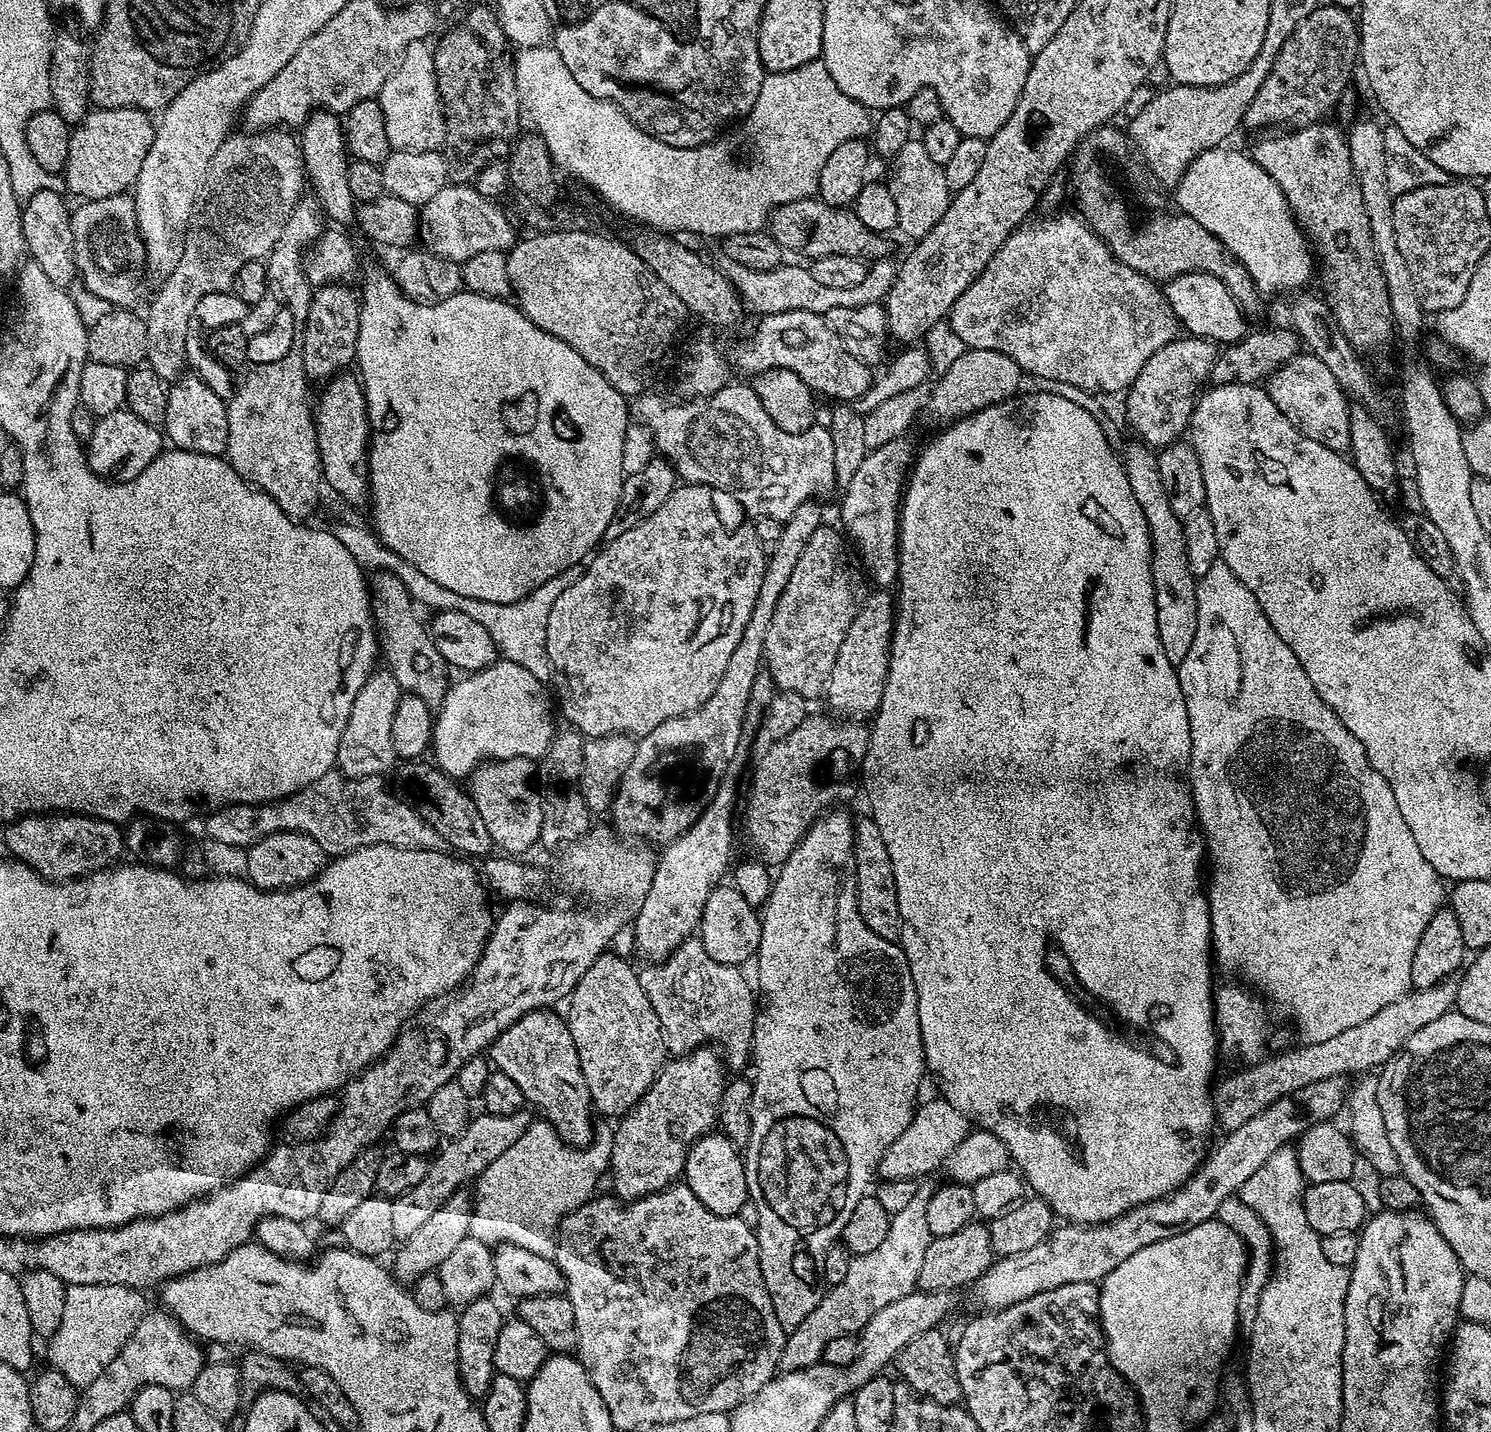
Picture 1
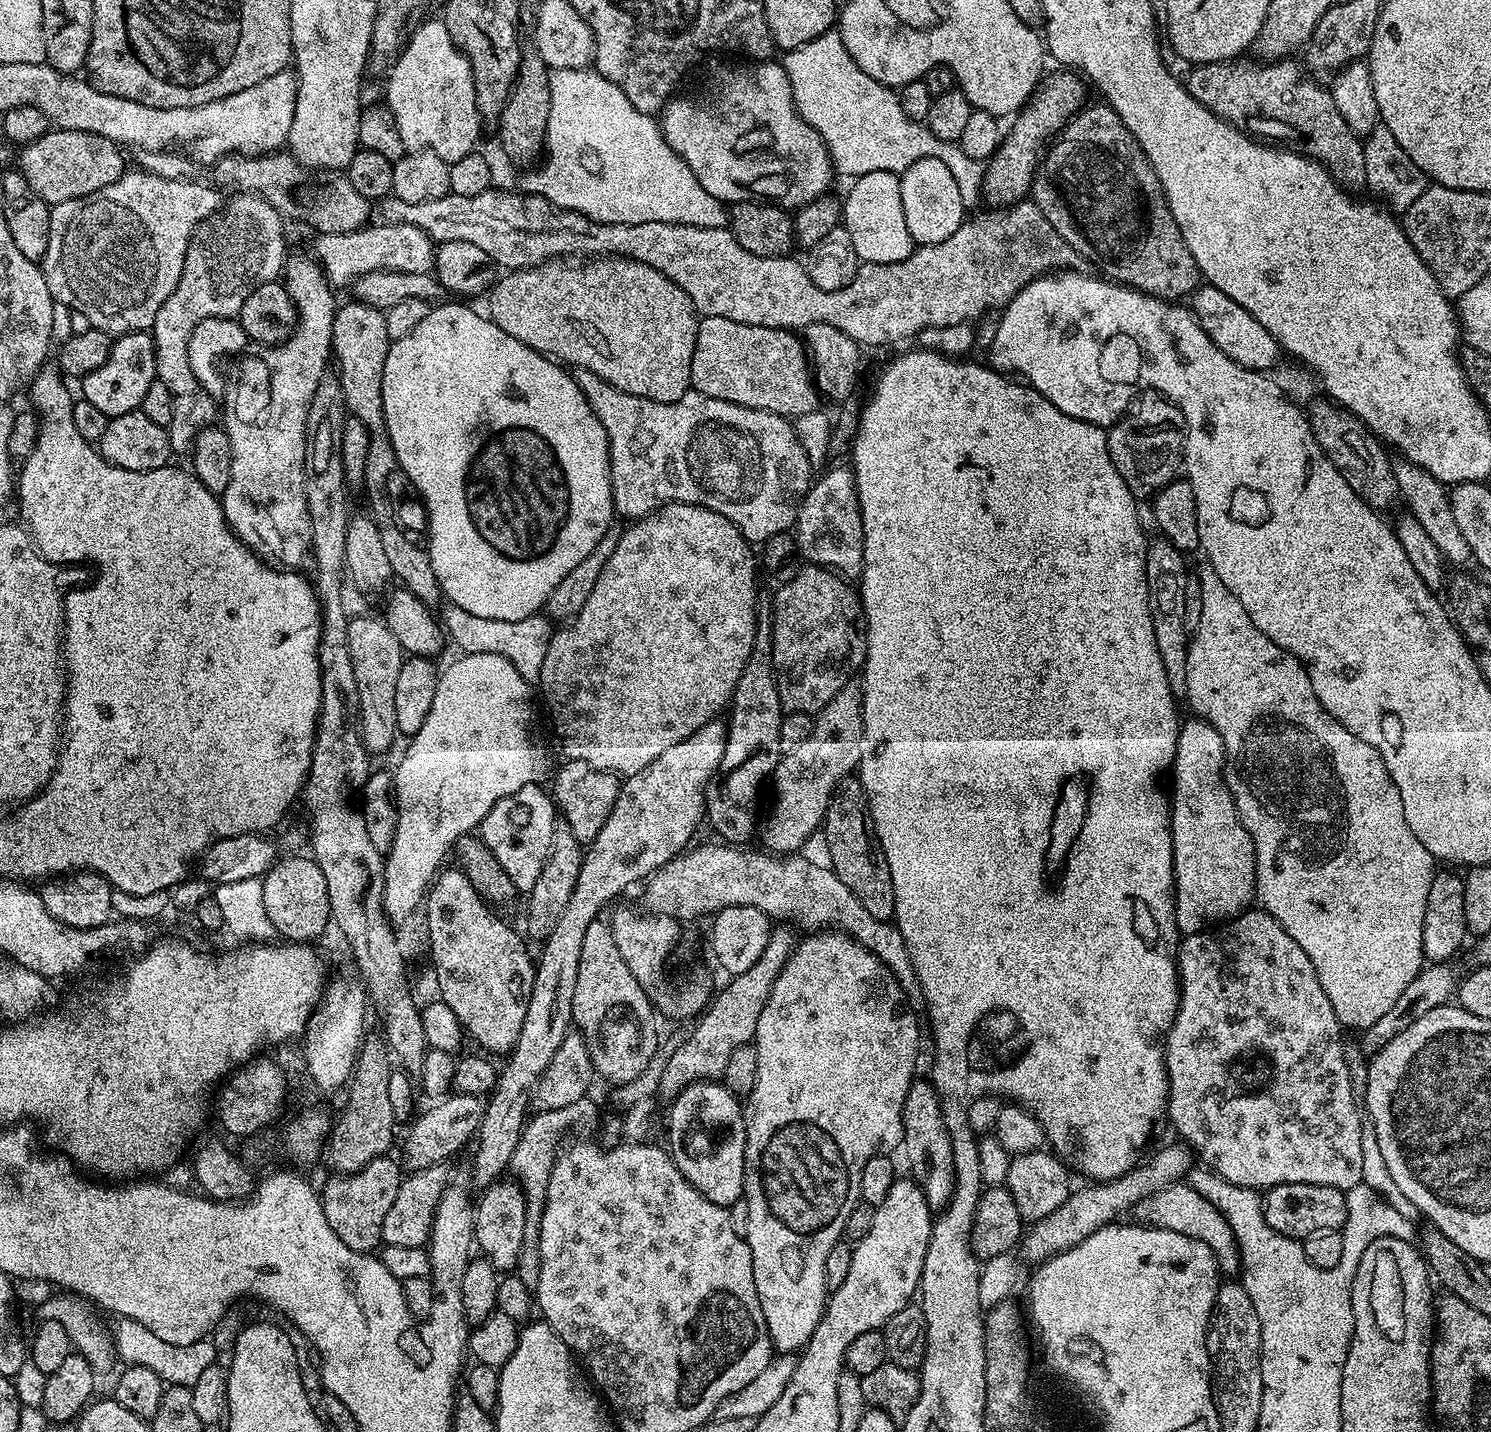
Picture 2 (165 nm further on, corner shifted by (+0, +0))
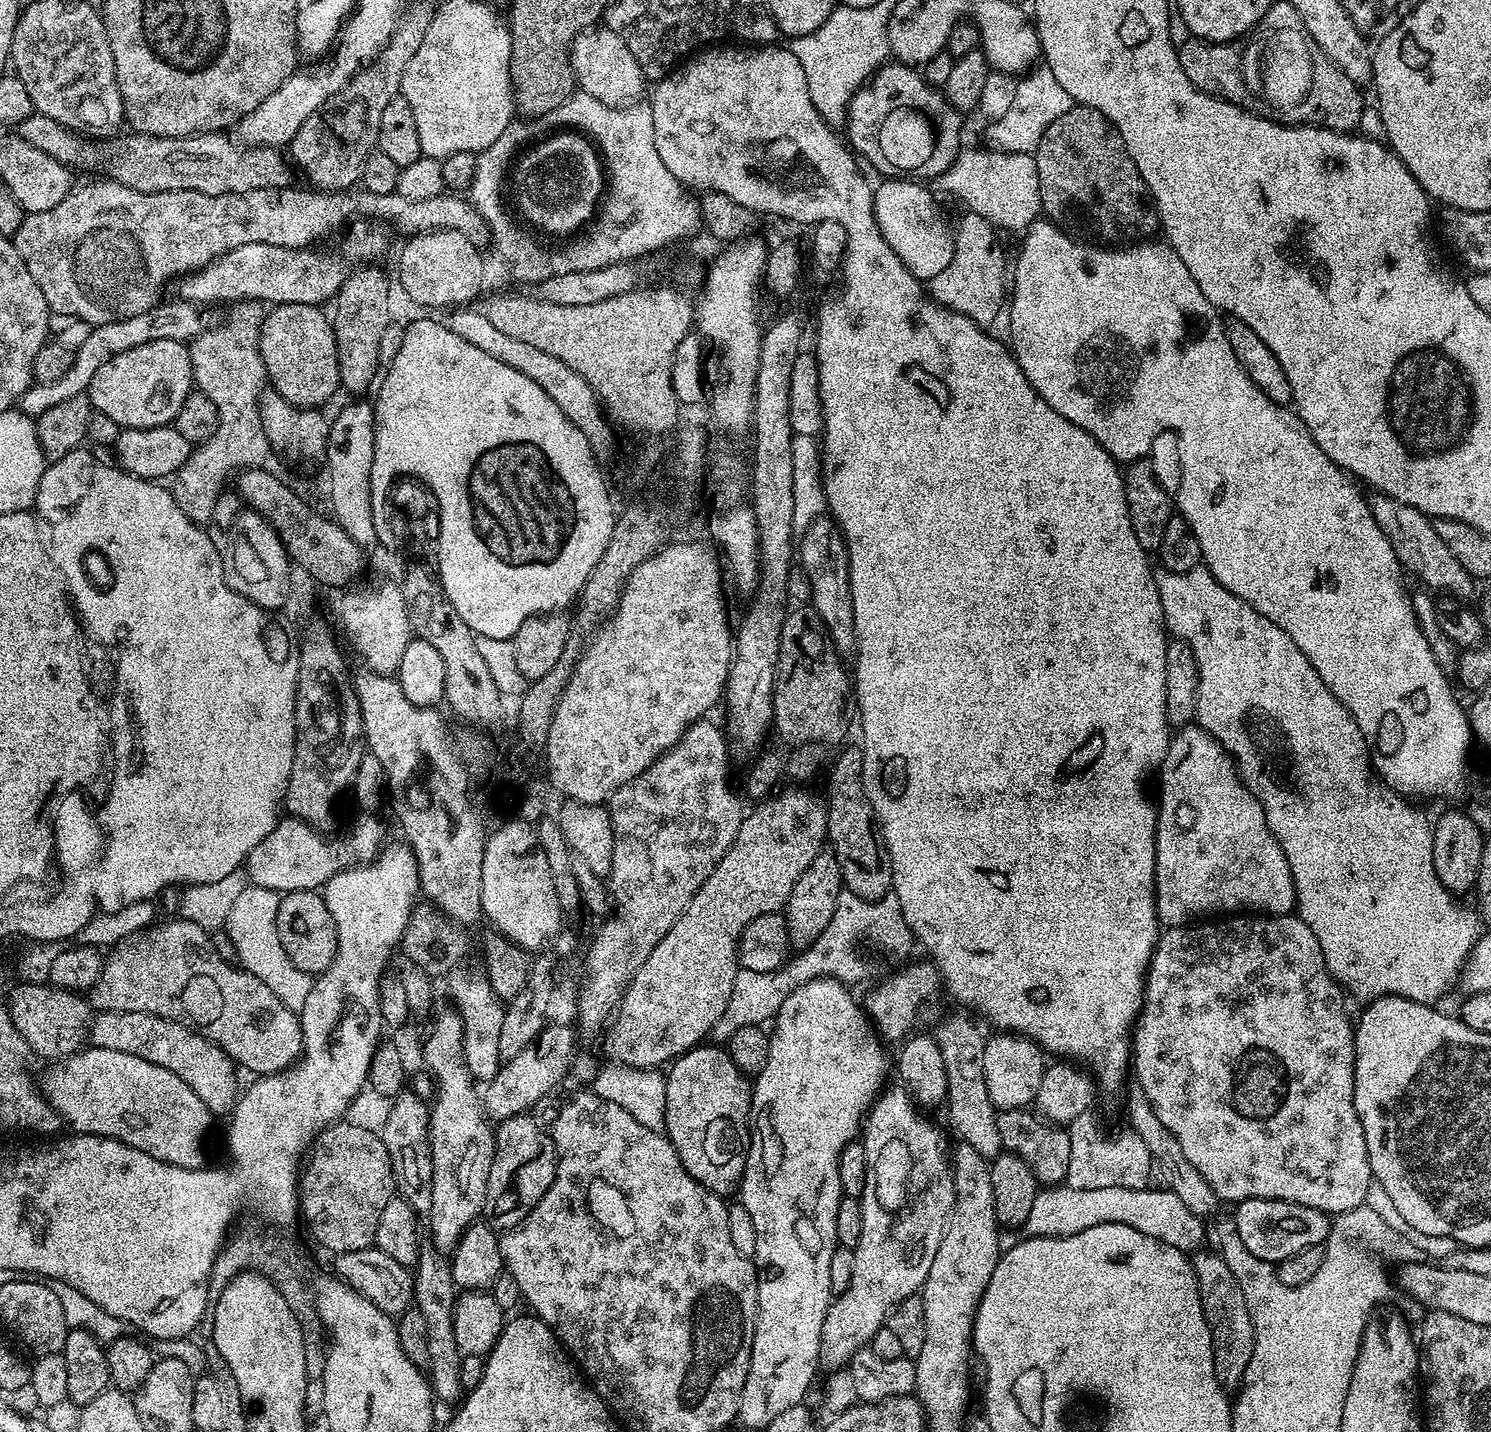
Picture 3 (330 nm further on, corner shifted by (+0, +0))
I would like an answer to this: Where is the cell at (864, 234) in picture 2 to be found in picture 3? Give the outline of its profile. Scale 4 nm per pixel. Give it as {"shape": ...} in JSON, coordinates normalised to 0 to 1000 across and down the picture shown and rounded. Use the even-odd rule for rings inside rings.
{"shape":[[[593,124],[591,126],[585,135],[589,161],[592,161],[592,166],[594,166],[597,175],[605,180],[608,189],[618,197],[623,197],[634,188],[641,177],[639,157],[636,157],[630,141],[625,138],[624,132],[617,129],[619,128],[612,124]]]}

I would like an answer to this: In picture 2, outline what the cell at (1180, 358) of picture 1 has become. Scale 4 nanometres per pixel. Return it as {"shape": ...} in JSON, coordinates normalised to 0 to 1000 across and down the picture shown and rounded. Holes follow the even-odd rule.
{"shape":[[[767,275],[742,300],[743,316],[755,339],[763,348],[775,347],[778,341],[789,334],[794,317],[794,291],[789,282],[777,275]]]}

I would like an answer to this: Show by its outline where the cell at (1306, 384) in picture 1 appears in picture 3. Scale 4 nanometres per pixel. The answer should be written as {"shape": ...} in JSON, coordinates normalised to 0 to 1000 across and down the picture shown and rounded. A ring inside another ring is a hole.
{"shape":[[[923,345],[917,351],[924,370],[927,370],[927,373],[930,373],[930,378],[932,378],[940,397],[945,403],[946,403],[946,402],[950,402],[956,408],[953,408],[956,411],[964,411],[964,413],[968,413],[966,415],[970,415],[974,418],[980,418],[979,416],[987,415],[989,403],[983,398],[981,398],[978,390],[975,390],[975,387],[973,387],[970,378],[967,378],[967,376],[964,376],[964,373],[960,369],[960,363],[958,361],[956,360],[954,358],[948,356],[948,353],[938,352],[932,346]]]}

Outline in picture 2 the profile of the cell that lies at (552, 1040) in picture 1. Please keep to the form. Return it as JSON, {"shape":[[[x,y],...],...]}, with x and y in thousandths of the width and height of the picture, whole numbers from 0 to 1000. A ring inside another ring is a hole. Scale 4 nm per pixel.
{"shape":[[[298,605],[290,615],[286,624],[287,634],[287,659],[290,661],[290,673],[292,675],[292,687],[297,698],[311,717],[312,721],[323,729],[324,734],[343,735],[347,728],[350,715],[353,714],[353,703],[358,689],[359,675],[358,668],[351,660],[352,654],[345,651],[338,642],[332,640],[331,635],[322,626],[315,613],[308,605]]]}

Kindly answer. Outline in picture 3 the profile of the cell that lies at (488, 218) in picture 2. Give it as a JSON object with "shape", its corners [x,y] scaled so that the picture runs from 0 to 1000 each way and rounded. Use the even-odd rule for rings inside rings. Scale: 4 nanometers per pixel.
{"shape":[[[65,126],[67,126],[65,128],[59,128],[57,131],[49,131],[42,138],[42,141],[36,144],[36,147],[18,149],[9,166],[12,177],[15,177],[17,189],[20,189],[23,197],[25,197],[33,216],[37,220],[38,218],[40,221],[52,221],[57,223],[59,228],[98,219],[108,212],[109,207],[107,206],[113,196],[117,196],[127,190],[132,190],[160,172],[165,172],[167,169],[178,169],[178,172],[206,173],[211,171],[211,168],[227,161],[228,159],[230,160],[239,152],[257,155],[260,158],[264,156],[270,163],[304,161],[321,172],[327,171],[329,168],[327,158],[321,147],[309,135],[298,135],[294,138],[285,138],[283,141],[275,141],[265,135],[248,135],[243,133],[215,134],[194,130],[142,137],[132,134],[93,134],[82,130],[78,126]]]}

